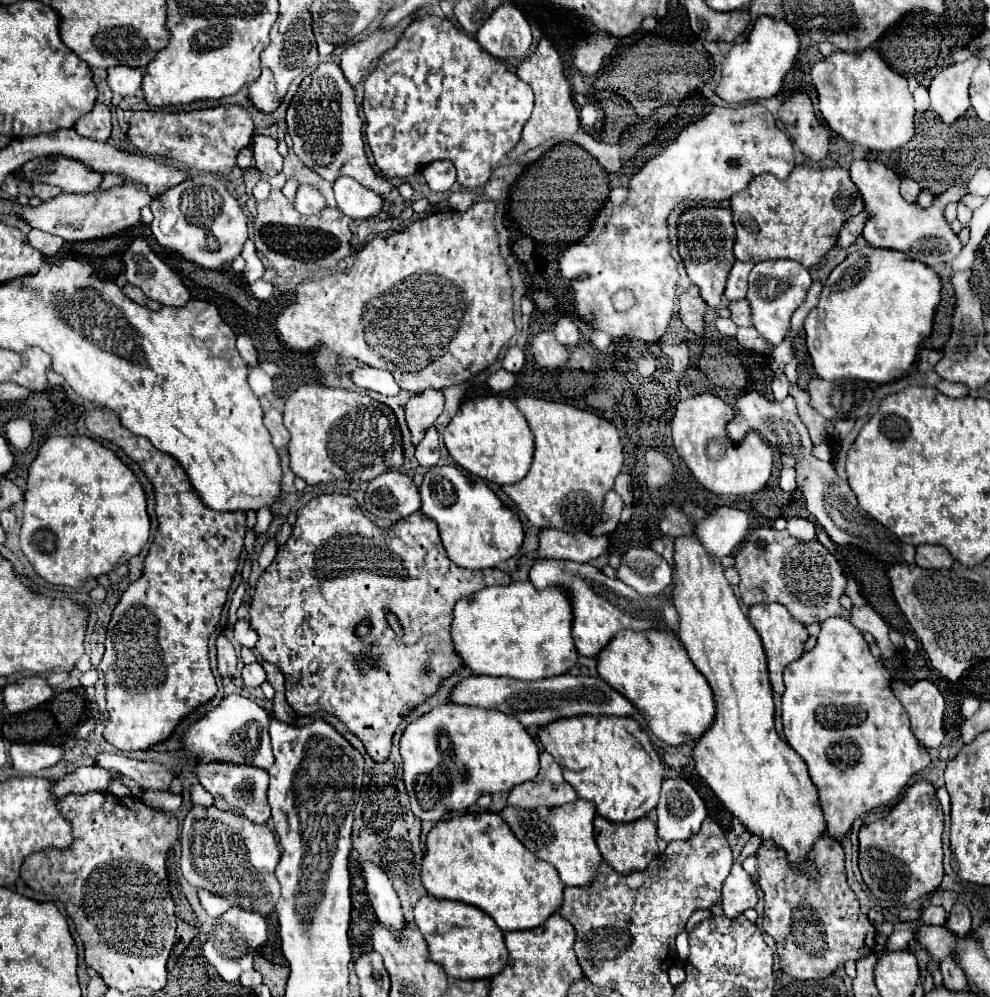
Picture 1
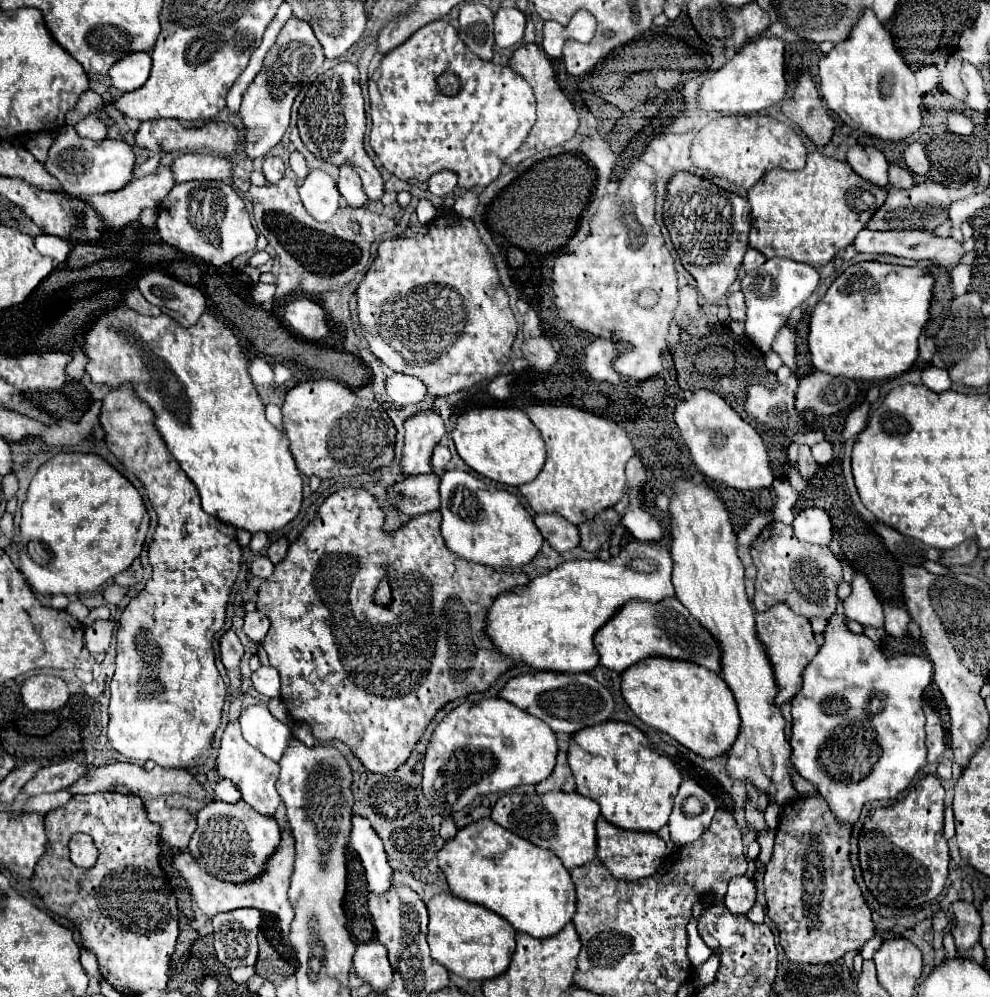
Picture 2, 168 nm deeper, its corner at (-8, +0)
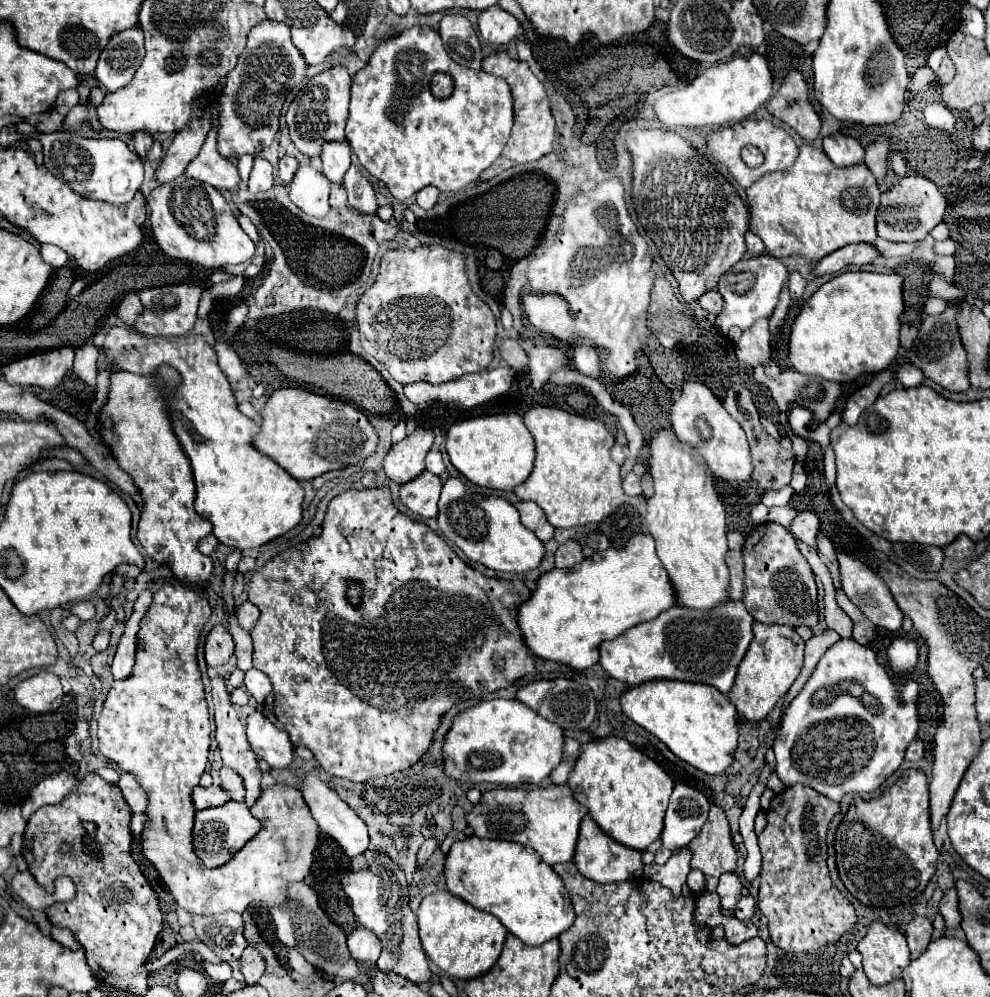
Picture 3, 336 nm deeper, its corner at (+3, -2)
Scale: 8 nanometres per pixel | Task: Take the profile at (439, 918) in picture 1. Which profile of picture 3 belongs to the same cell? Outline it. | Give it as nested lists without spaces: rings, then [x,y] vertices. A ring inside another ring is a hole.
[[[448,891],[426,895],[416,911],[416,917],[426,957],[432,959],[444,973],[450,973],[452,979],[462,981],[480,977],[490,971],[490,967],[500,957],[502,943],[508,933],[494,915],[468,905]]]

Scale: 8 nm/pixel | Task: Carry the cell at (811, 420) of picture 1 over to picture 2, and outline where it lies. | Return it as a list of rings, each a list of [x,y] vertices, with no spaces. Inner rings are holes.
[[[785,323],[781,327],[781,331],[777,333],[771,349],[783,359],[785,365],[789,365],[795,371],[795,333],[789,327],[789,323]]]

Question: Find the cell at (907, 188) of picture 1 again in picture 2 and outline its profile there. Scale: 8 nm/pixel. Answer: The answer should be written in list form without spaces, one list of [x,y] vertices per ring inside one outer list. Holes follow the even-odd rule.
[[[895,163],[889,165],[889,185],[891,187],[901,187],[901,189],[907,189],[913,185],[913,175],[909,169],[905,167],[897,167]]]

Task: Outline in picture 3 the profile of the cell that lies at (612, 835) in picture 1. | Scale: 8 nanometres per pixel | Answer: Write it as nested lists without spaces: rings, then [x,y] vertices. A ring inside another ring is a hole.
[[[586,815],[582,819],[574,863],[576,863],[578,871],[584,877],[594,879],[596,883],[618,883],[618,881],[640,879],[642,877],[642,871],[644,871],[642,853],[640,851],[626,849],[626,847],[620,847],[620,843],[616,843],[612,837],[604,835],[604,831],[594,823],[594,819],[590,815]]]

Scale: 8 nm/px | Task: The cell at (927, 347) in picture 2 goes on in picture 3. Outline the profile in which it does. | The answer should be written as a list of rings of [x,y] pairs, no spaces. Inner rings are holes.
[[[902,323],[902,329],[900,329],[900,343],[902,343],[904,349],[910,349],[910,347],[912,347],[912,343],[914,343],[914,339],[916,339],[916,333],[918,333],[918,329],[916,329],[914,325]]]

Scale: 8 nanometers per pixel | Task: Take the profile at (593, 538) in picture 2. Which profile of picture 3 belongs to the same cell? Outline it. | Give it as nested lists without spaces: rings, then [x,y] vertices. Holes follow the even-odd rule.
[[[574,539],[566,541],[556,551],[556,567],[572,567],[572,565],[582,563],[582,561],[584,561],[582,545],[578,541],[574,541]]]

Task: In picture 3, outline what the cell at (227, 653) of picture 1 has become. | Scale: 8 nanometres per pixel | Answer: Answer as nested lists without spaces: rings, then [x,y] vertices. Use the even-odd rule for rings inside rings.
[[[216,625],[210,631],[204,653],[206,653],[208,667],[220,667],[230,659],[230,655],[234,653],[234,641],[224,625]]]

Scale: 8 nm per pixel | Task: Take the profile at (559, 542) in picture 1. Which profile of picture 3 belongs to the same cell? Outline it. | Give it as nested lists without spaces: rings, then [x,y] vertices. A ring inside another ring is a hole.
[[[516,503],[516,509],[520,513],[520,519],[522,519],[522,525],[528,527],[542,543],[554,539],[554,527],[548,523],[544,511],[536,505],[536,503]]]

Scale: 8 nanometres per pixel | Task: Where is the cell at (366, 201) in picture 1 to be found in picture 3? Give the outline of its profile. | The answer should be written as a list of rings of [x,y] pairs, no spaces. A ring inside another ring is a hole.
[[[342,141],[342,143],[324,143],[322,147],[322,163],[324,163],[324,175],[336,183],[336,185],[342,185],[344,181],[344,175],[350,167],[350,145],[348,141]]]

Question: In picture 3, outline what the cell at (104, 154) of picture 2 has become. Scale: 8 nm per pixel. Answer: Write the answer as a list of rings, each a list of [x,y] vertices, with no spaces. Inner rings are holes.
[[[18,123],[16,129],[20,135],[30,135],[42,143],[44,167],[48,167],[48,171],[52,171],[52,175],[56,175],[60,181],[68,183],[68,187],[72,187],[72,191],[78,195],[108,201],[110,205],[120,207],[132,201],[134,193],[144,181],[144,167],[140,157],[132,153],[120,139],[86,139],[72,131],[40,133],[28,123]]]

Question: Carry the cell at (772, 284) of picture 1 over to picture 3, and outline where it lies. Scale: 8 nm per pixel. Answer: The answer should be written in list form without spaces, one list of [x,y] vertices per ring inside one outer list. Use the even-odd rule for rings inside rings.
[[[770,255],[748,257],[738,261],[734,267],[730,267],[718,281],[718,291],[724,297],[724,309],[714,322],[718,333],[726,336],[730,327],[748,331],[756,321],[768,319],[778,303],[778,297],[788,277],[790,277],[790,271],[786,269],[786,265],[780,259],[774,259]]]

